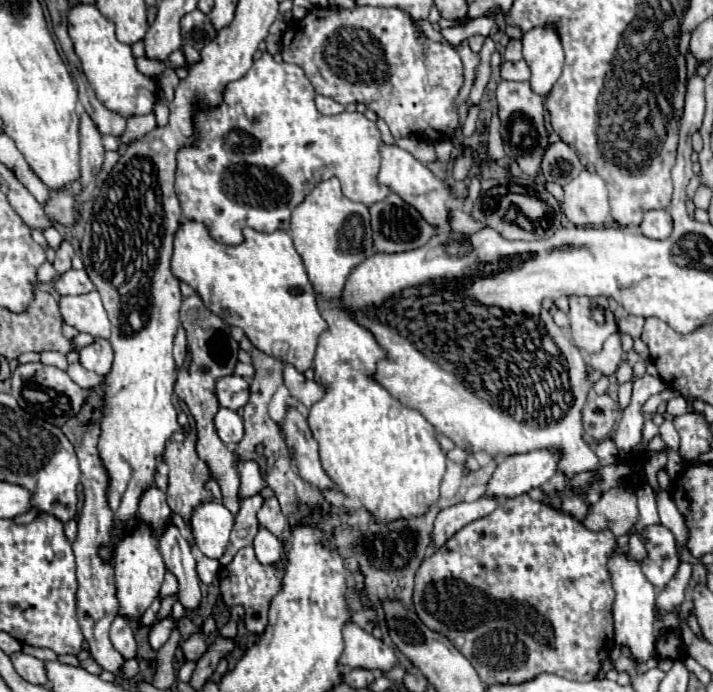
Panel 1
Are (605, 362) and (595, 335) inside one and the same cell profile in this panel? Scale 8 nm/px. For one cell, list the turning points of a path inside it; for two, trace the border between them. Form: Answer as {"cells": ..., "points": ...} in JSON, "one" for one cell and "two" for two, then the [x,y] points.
{"cells":"two","points":[[587,355],[601,351],[601,349],[603,349],[605,341],[616,330]]}

